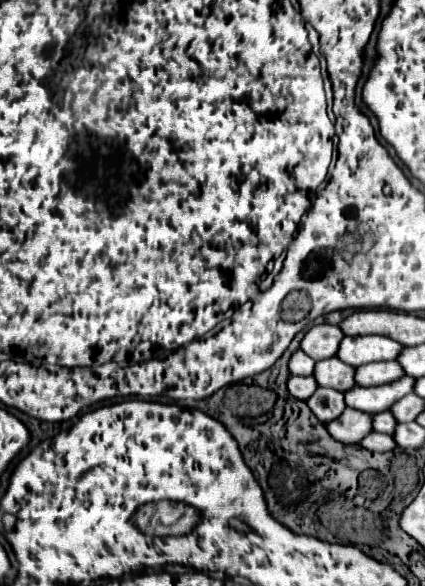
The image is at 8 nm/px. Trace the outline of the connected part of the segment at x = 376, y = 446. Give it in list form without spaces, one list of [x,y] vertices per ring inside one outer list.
[[[372,432],[372,434],[366,436],[366,440],[360,442],[360,446],[366,448],[366,450],[370,450],[370,452],[390,452],[390,450],[394,450],[398,444],[396,444],[396,440],[394,440],[392,436],[388,436],[388,434]]]

